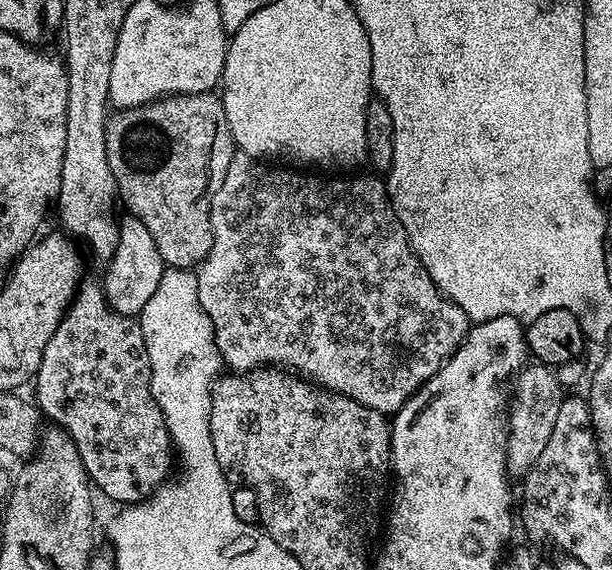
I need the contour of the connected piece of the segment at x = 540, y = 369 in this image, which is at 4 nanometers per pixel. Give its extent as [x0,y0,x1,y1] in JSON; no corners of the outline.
[505,362,563,478]

